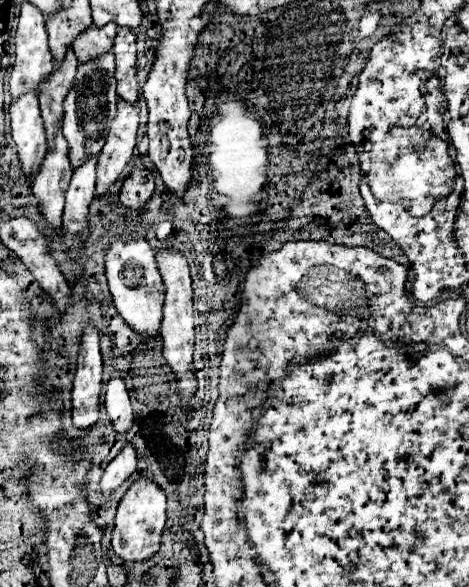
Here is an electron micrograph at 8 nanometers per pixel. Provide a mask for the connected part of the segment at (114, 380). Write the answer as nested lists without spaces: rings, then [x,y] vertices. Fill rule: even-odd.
[[[114,371],[110,381],[106,383],[106,409],[118,433],[126,433],[132,427],[134,417],[132,417],[130,395],[128,395],[128,387],[122,377],[122,371]]]

